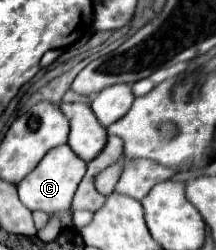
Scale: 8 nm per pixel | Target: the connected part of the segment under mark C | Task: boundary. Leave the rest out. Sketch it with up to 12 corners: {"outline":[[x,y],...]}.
{"outline":[[69,145],[51,149],[19,185],[31,211],[71,223],[87,165]]}

